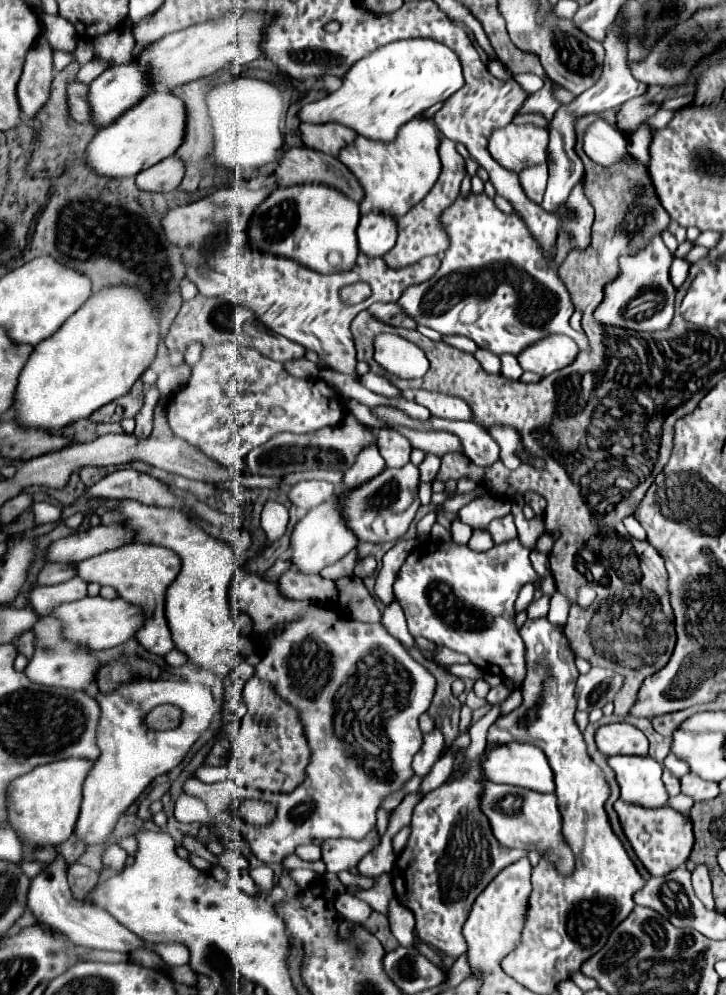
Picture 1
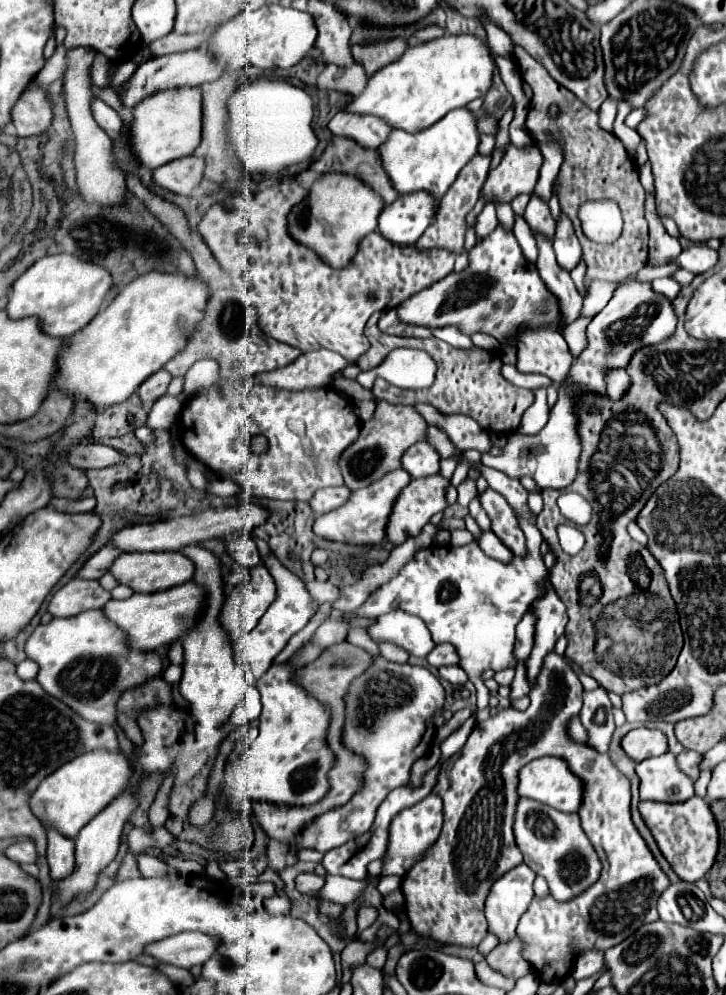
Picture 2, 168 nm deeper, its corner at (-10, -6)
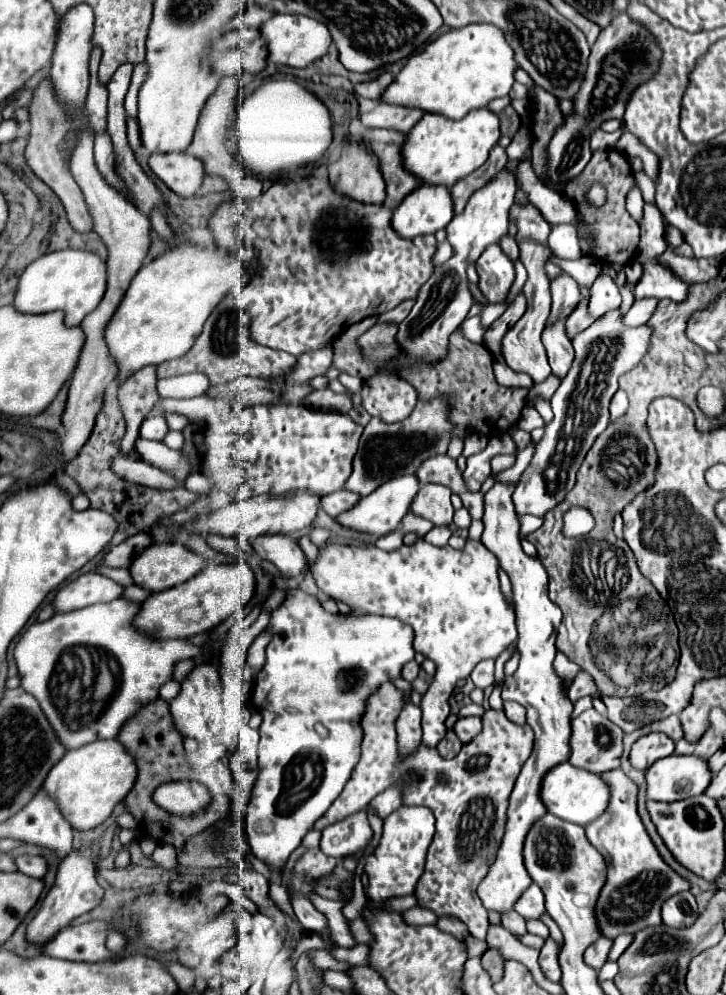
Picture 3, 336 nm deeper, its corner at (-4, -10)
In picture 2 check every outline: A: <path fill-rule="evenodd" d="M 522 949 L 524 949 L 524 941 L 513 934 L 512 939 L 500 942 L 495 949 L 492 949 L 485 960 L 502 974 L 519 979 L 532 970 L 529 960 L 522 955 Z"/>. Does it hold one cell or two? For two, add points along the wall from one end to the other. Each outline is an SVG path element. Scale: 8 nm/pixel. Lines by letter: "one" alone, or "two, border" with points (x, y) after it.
A: one

